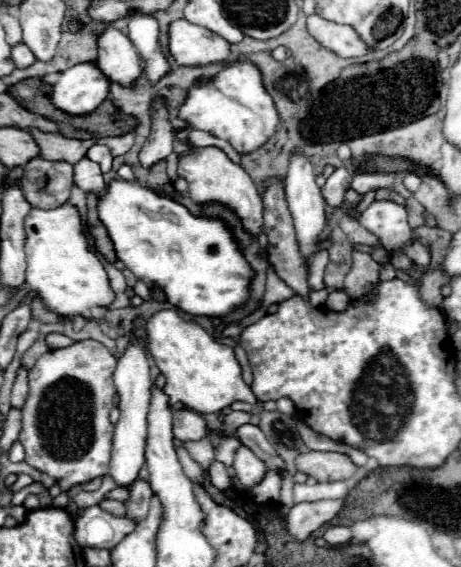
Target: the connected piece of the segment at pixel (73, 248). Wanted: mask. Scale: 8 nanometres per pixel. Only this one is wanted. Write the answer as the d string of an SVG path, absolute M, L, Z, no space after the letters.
M61 206L59 210L37 210L33 208L31 214L27 216L27 246L25 246L25 254L27 254L27 286L31 290L39 290L39 298L43 300L43 304L53 310L59 316L85 316L91 318L91 310L93 308L103 308L107 304L113 302L113 294L111 294L111 286L105 274L103 264L99 262L99 258L89 252L87 240L83 236L83 224L79 218L79 210L75 206Z

